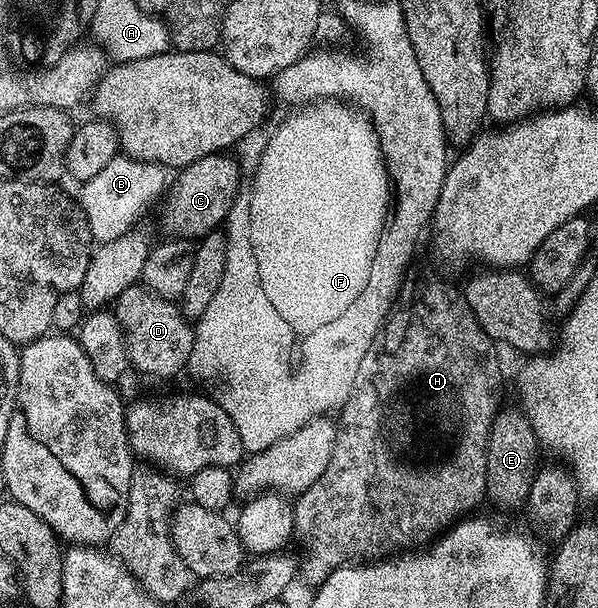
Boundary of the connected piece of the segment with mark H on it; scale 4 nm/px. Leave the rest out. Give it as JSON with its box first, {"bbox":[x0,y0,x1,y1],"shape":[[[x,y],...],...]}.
{"bbox":[293,278,501,585],"shape":[[[408,278],[406,282],[400,286],[395,305],[391,308],[391,314],[387,316],[387,320],[383,322],[383,329],[379,332],[379,337],[375,341],[371,354],[361,360],[361,369],[357,369],[357,377],[353,381],[351,396],[348,397],[347,402],[343,404],[341,414],[337,419],[339,432],[337,433],[337,441],[333,449],[333,457],[329,457],[329,465],[325,469],[325,473],[321,473],[319,482],[309,485],[309,489],[298,496],[293,503],[295,509],[295,535],[297,539],[300,539],[300,541],[307,546],[307,552],[304,553],[303,559],[301,555],[301,579],[304,579],[307,583],[312,583],[312,585],[325,582],[339,567],[350,564],[360,557],[379,557],[384,553],[395,553],[400,549],[411,549],[416,545],[430,544],[432,541],[438,539],[447,528],[455,526],[460,519],[470,516],[472,512],[474,512],[471,510],[473,510],[483,498],[486,500],[489,495],[487,490],[487,450],[491,445],[491,427],[495,424],[495,416],[498,415],[501,410],[501,402],[499,403],[499,355],[495,352],[495,347],[497,348],[496,340],[492,339],[491,335],[479,324],[477,317],[471,311],[471,306],[467,304],[464,292],[460,290],[460,288],[458,291],[453,284],[446,283],[443,279],[410,279],[411,278]]]}

